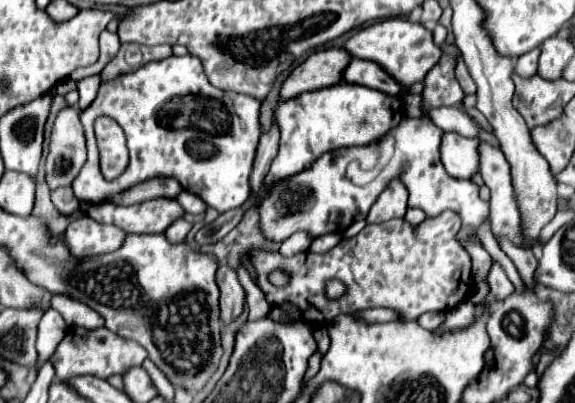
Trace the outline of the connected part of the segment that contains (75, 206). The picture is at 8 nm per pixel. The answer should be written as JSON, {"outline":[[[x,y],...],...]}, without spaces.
{"outline":[[[62,187],[60,191],[51,193],[51,200],[52,203],[54,203],[54,207],[56,207],[62,215],[66,215],[66,217],[70,217],[72,213],[80,211],[80,201],[74,197],[74,193],[72,193],[70,187]]]}

